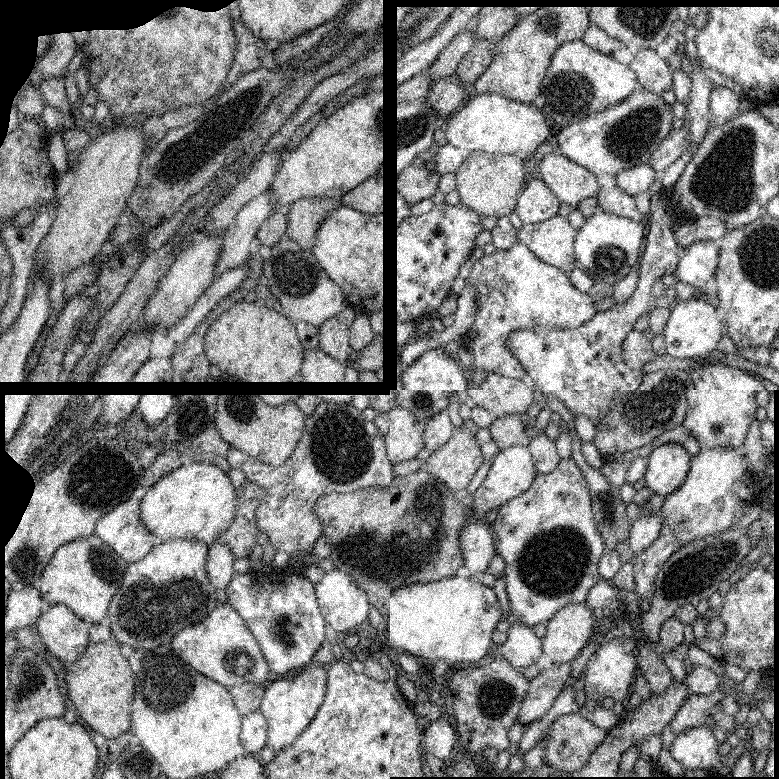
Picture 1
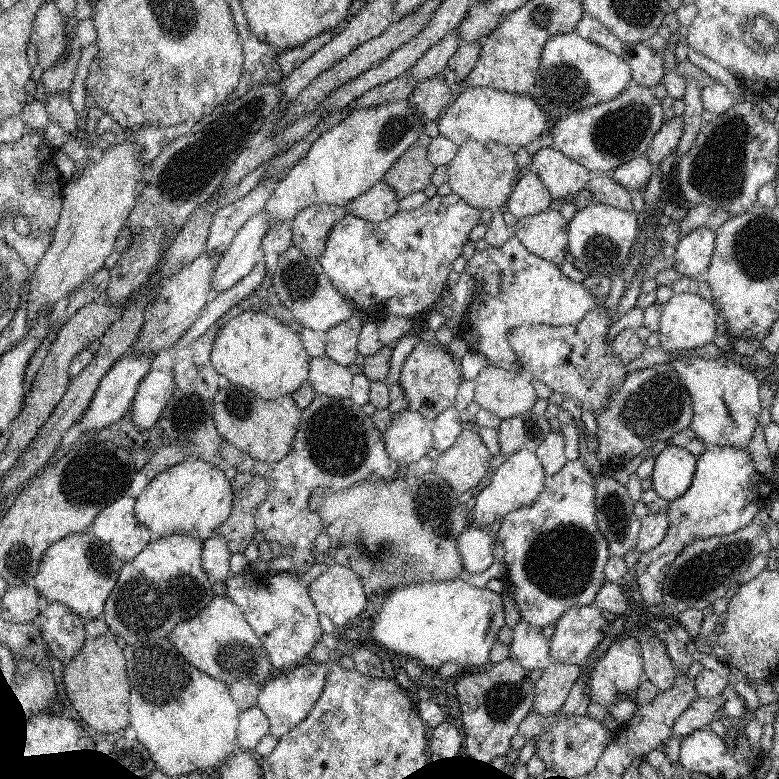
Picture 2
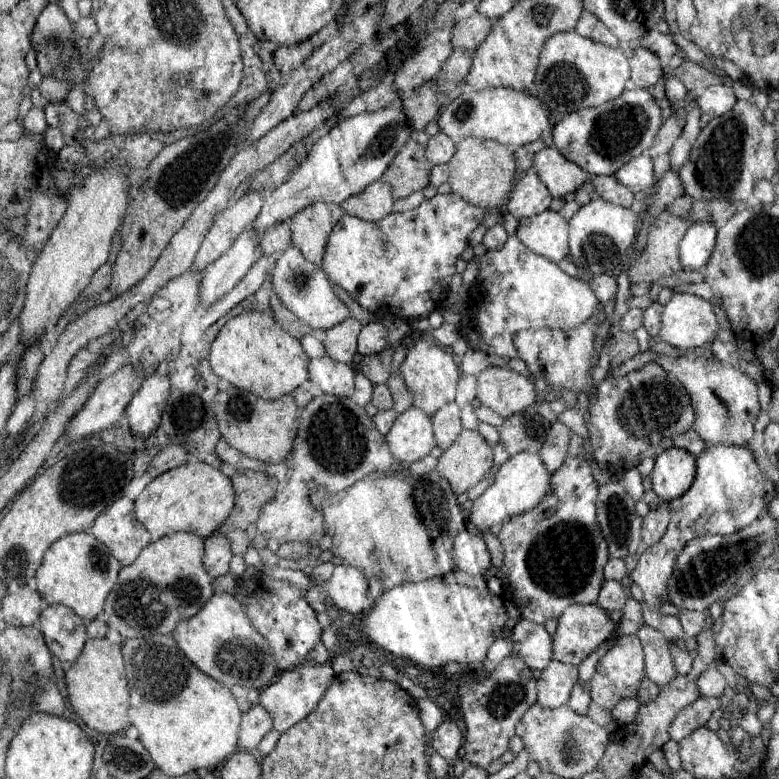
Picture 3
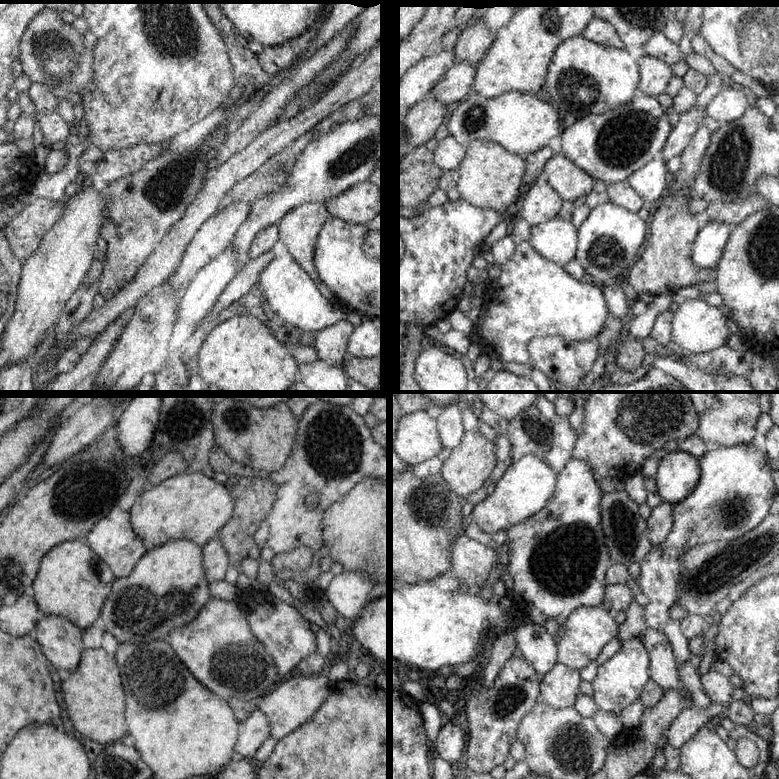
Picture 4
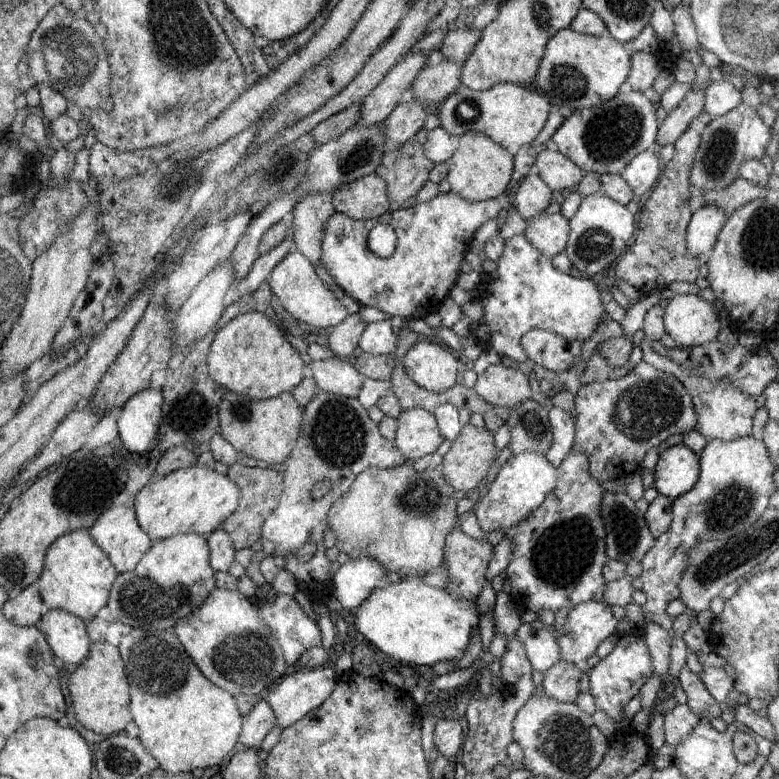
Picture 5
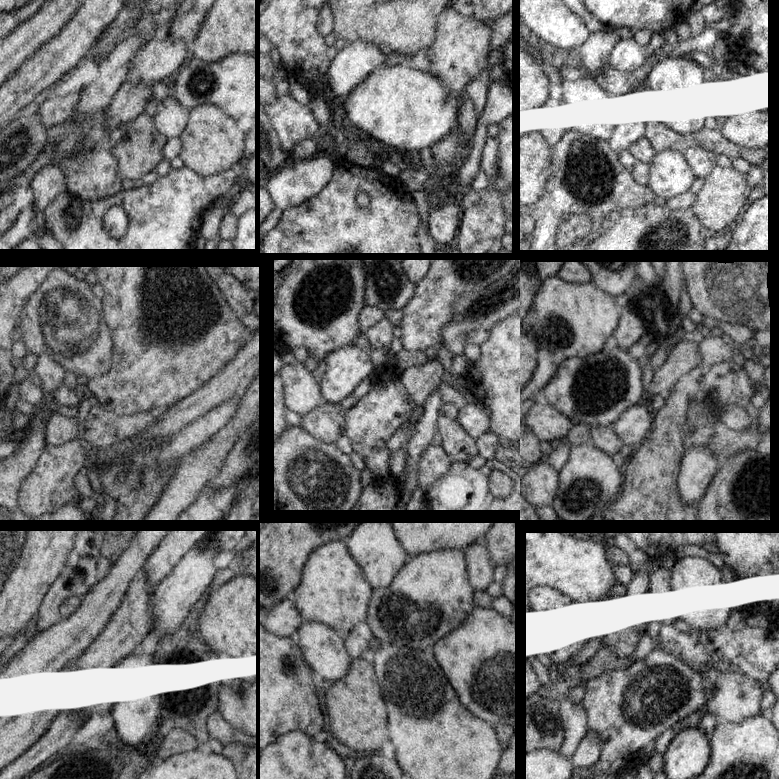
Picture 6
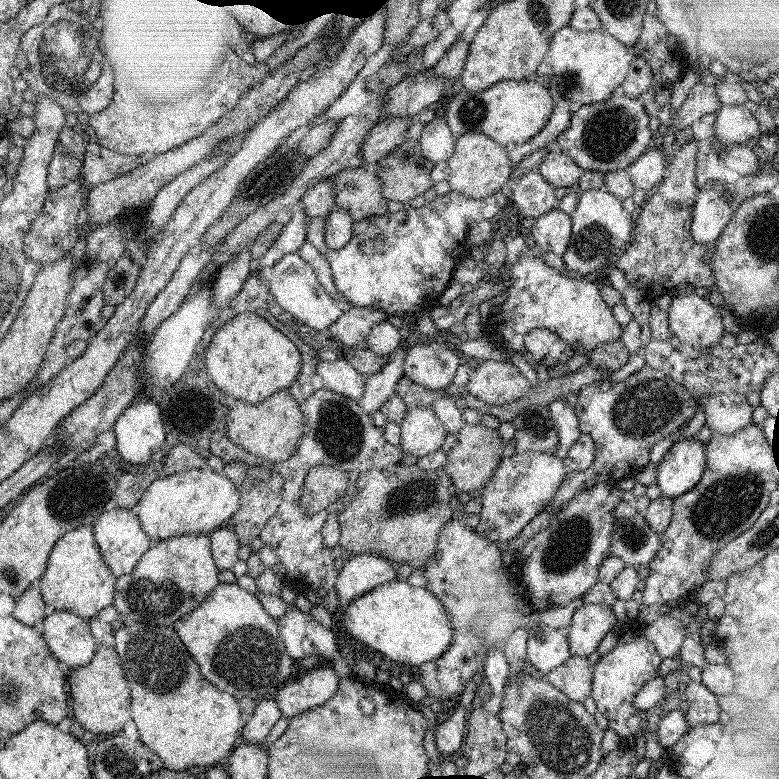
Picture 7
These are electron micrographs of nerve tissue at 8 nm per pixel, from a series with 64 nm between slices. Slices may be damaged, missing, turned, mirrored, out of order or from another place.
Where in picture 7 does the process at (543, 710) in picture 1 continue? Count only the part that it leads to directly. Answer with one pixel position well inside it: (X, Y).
(575, 678)

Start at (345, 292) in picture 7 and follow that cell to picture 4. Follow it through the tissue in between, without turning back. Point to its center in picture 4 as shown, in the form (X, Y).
(424, 287)

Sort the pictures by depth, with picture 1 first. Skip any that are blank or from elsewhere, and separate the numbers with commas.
1, 2, 3, 4, 5, 6, 7

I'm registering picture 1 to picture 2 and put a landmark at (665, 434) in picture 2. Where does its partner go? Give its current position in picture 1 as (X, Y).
(659, 431)

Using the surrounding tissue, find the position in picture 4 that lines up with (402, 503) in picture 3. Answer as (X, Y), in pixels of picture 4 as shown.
(405, 507)

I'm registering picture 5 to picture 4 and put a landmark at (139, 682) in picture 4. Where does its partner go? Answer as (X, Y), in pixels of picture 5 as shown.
(143, 674)

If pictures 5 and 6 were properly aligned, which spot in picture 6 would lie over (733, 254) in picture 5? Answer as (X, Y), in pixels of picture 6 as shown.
(721, 505)

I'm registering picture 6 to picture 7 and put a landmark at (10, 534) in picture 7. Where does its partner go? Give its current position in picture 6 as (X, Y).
(266, 545)

